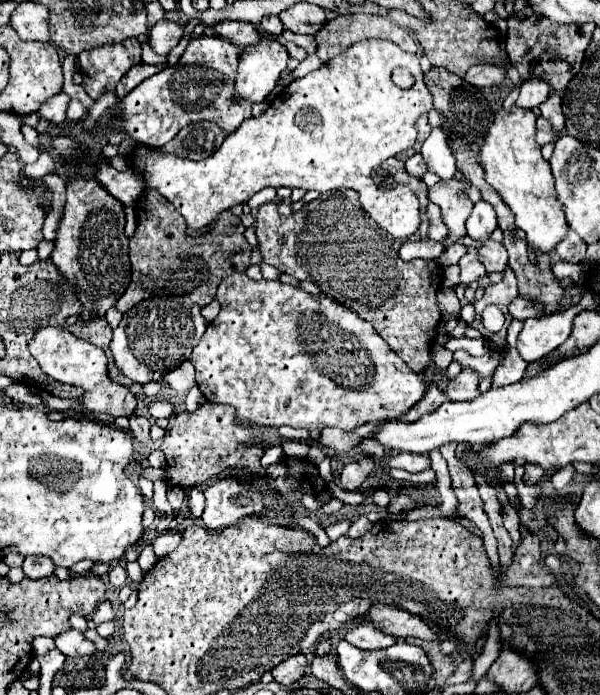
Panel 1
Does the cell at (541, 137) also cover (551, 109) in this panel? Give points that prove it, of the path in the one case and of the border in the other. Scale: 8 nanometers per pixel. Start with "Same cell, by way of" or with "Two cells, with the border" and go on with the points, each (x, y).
Two cells, with the border (542, 115), (552, 125), (553, 133), (555, 134), (555, 137), (557, 137)

